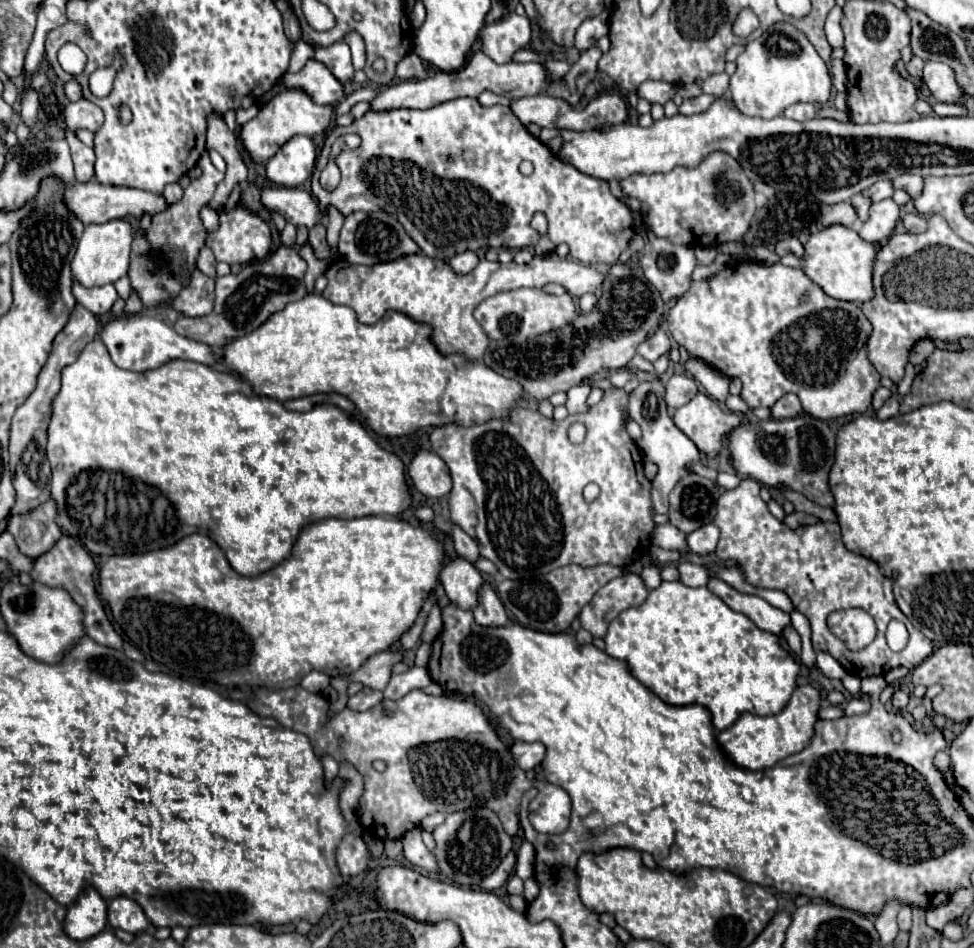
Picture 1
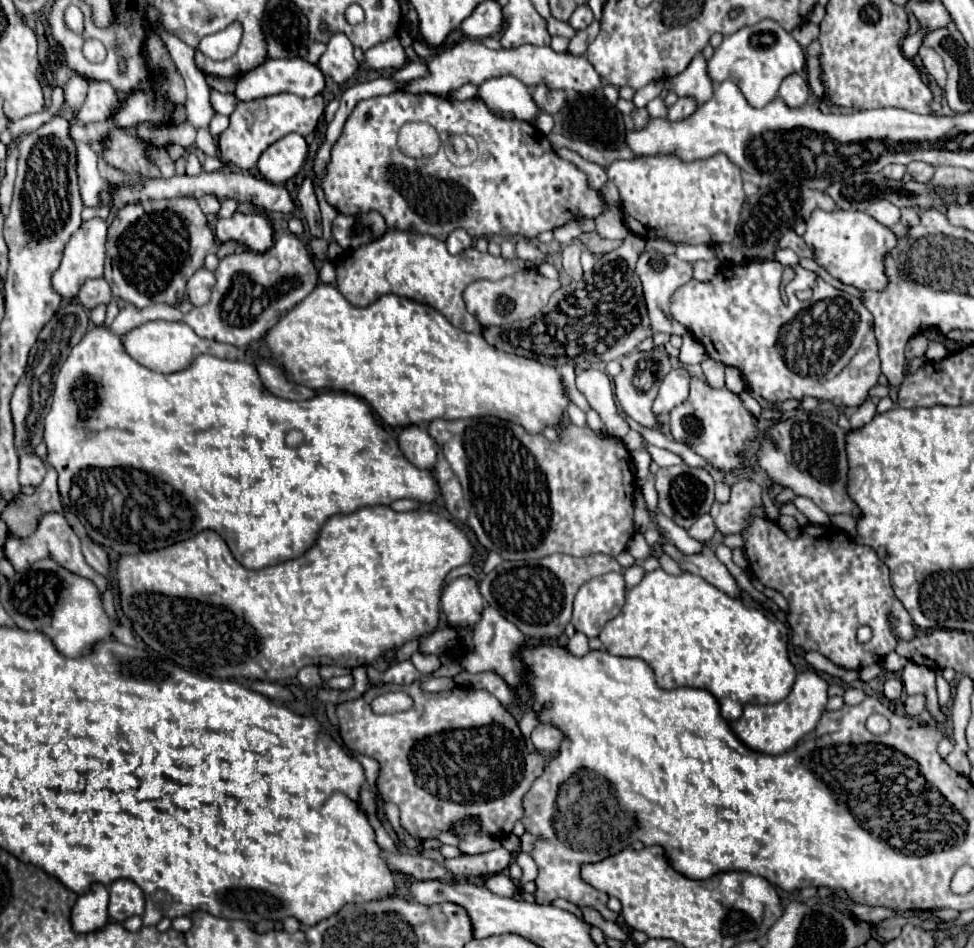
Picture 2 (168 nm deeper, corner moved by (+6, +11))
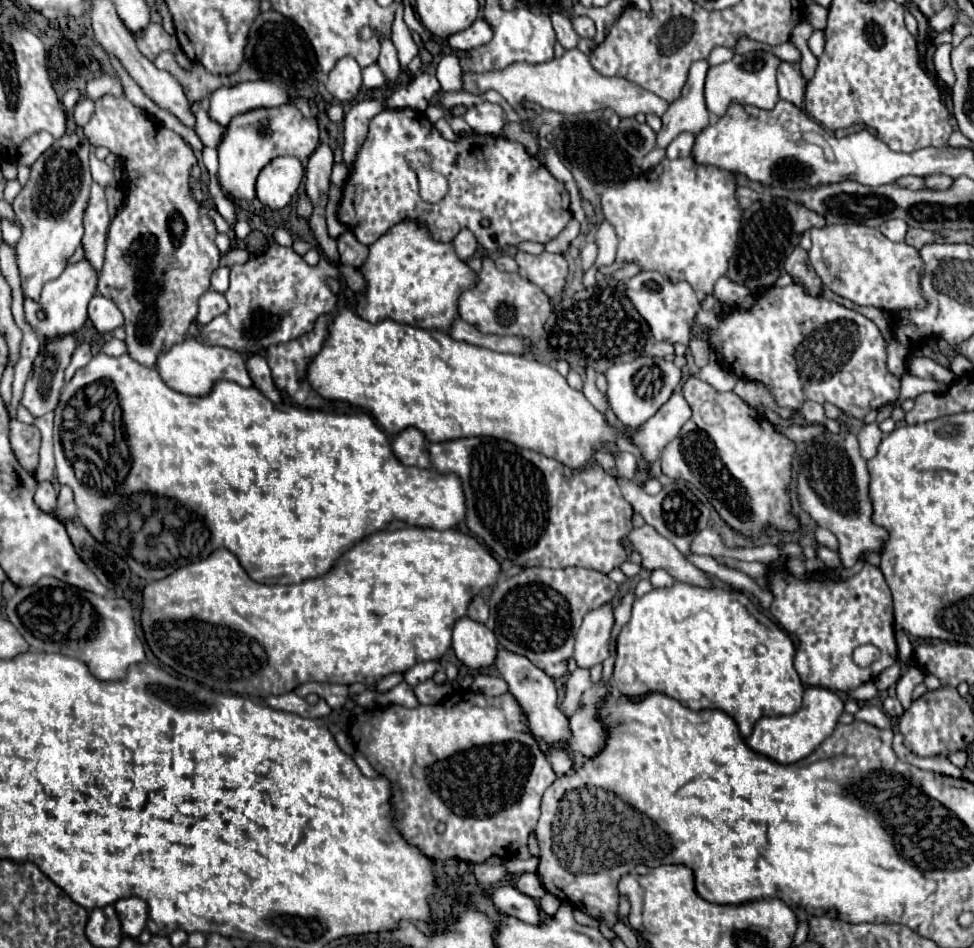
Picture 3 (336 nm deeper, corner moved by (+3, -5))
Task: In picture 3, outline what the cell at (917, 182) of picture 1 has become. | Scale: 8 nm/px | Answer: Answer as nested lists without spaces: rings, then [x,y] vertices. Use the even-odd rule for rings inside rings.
[[[929,176],[929,178],[925,178],[925,184],[931,190],[947,190],[951,182],[953,182],[953,178],[949,178],[949,176]]]

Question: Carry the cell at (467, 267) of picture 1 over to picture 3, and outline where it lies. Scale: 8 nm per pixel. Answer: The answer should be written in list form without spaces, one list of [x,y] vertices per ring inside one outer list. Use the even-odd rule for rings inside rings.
[[[465,228],[461,230],[455,238],[453,238],[453,246],[455,246],[455,254],[461,258],[461,260],[469,260],[475,252],[477,252],[477,240],[475,236]]]

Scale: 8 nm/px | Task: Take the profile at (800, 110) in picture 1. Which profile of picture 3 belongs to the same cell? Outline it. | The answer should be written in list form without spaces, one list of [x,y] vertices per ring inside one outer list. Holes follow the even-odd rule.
[[[781,62],[779,70],[777,70],[777,84],[779,84],[779,96],[783,100],[789,100],[797,106],[803,104],[807,80],[803,78],[803,74],[797,66],[793,66],[789,62]]]

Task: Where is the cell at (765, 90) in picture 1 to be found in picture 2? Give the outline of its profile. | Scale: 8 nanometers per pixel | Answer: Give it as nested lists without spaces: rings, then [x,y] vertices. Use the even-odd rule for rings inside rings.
[[[766,18],[754,26],[734,32],[732,36],[726,36],[714,50],[712,60],[708,60],[708,68],[712,82],[718,84],[734,80],[750,106],[764,108],[778,96],[778,88],[786,76],[800,74],[806,68],[806,54],[790,32],[786,32],[778,22]]]

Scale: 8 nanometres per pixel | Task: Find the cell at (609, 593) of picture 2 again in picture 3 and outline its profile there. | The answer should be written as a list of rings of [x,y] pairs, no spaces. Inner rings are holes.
[[[605,604],[583,618],[575,640],[575,662],[579,668],[601,664],[609,656],[609,636],[613,628],[613,608]]]

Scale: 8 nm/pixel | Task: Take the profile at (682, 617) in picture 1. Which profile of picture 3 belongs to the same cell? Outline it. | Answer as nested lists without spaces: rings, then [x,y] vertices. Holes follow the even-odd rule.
[[[675,582],[669,588],[651,590],[635,600],[631,620],[617,638],[613,684],[617,678],[615,688],[631,700],[641,700],[647,694],[661,692],[691,710],[723,710],[737,722],[741,734],[747,738],[759,718],[793,714],[801,708],[803,684],[793,668],[793,660],[795,646],[789,634],[759,612],[745,592]]]

